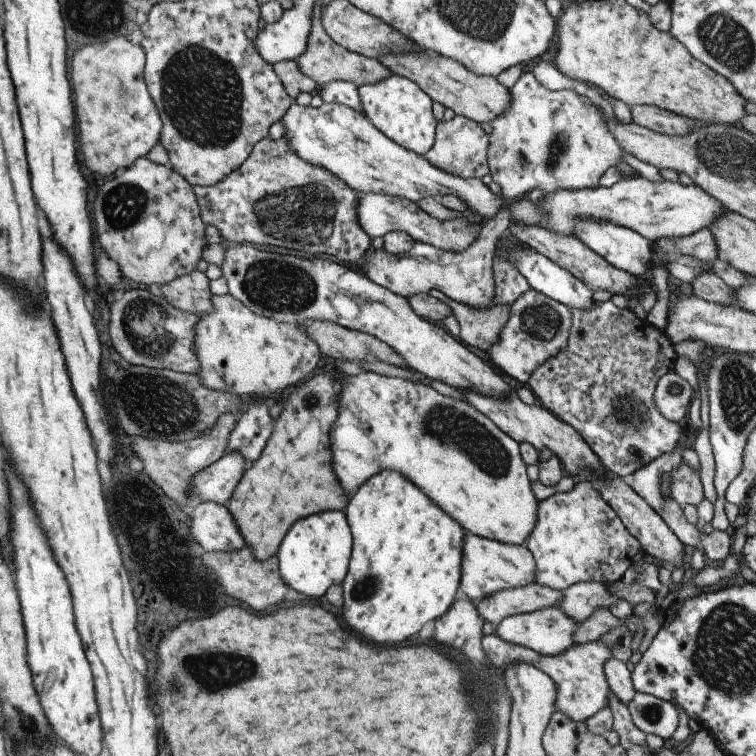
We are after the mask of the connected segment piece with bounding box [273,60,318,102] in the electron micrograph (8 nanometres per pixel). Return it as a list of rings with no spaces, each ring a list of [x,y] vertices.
[[[285,60],[273,64],[273,66],[274,72],[280,78],[286,94],[294,102],[298,98],[298,94],[302,94],[302,92],[317,92],[318,86],[316,82],[300,70],[300,66],[295,60]]]

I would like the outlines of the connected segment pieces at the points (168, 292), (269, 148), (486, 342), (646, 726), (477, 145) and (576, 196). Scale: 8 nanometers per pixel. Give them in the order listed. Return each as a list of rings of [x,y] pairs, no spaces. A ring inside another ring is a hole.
[[[197,269],[192,274],[176,278],[170,284],[163,284],[161,296],[174,308],[192,314],[208,314],[214,308],[210,302],[210,280]]]
[[[268,137],[260,140],[256,143],[256,146],[252,149],[251,155],[246,158],[246,162],[234,170],[230,176],[226,176],[222,182],[218,182],[214,186],[194,187],[194,194],[198,200],[198,204],[201,208],[202,222],[204,224],[216,226],[225,238],[225,242],[232,240],[232,242],[250,242],[252,245],[264,244],[264,246],[284,246],[284,248],[294,248],[294,250],[300,250],[300,252],[308,252],[308,254],[322,254],[326,252],[328,256],[336,256],[340,262],[348,262],[354,264],[360,262],[364,255],[370,252],[370,246],[372,244],[372,238],[360,228],[358,224],[358,214],[356,214],[356,208],[358,208],[358,193],[346,184],[344,180],[340,180],[338,176],[334,176],[330,170],[322,168],[322,166],[316,166],[316,164],[310,164],[306,160],[302,160],[298,154],[292,152],[290,144],[286,142],[286,138],[280,138],[273,140]]]
[[[430,290],[429,295],[452,306],[450,310],[460,326],[460,340],[484,352],[488,352],[498,342],[502,328],[510,318],[512,304],[498,304],[486,310],[478,310],[467,304],[454,302],[440,290]]]
[[[636,693],[628,704],[632,722],[644,734],[656,734],[664,741],[672,738],[679,725],[676,707],[648,693]]]
[[[462,115],[449,121],[437,121],[434,146],[423,156],[436,168],[460,178],[482,178],[490,172],[488,166],[489,135],[477,122]]]
[[[636,176],[623,178],[610,187],[598,185],[596,188],[558,190],[552,194],[544,194],[539,203],[531,201],[528,195],[520,200],[512,200],[510,220],[516,224],[538,226],[559,235],[570,236],[574,234],[574,222],[578,218],[594,218],[629,228],[653,244],[659,238],[690,236],[702,228],[708,228],[714,220],[726,214],[726,210],[723,204],[706,194],[698,185],[684,186],[680,182],[666,179],[651,182]]]

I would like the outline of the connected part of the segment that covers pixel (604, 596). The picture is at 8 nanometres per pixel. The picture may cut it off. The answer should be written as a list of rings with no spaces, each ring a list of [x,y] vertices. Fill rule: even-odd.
[[[579,582],[562,591],[562,600],[557,607],[566,612],[576,623],[588,620],[590,614],[598,608],[609,609],[615,602],[622,598],[613,595],[610,585],[600,582]]]

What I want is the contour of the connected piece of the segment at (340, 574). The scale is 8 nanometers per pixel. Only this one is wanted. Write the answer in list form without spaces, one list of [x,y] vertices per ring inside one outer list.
[[[345,511],[320,512],[297,520],[286,532],[276,554],[280,576],[295,597],[322,598],[330,586],[342,584],[352,547],[352,532]]]

